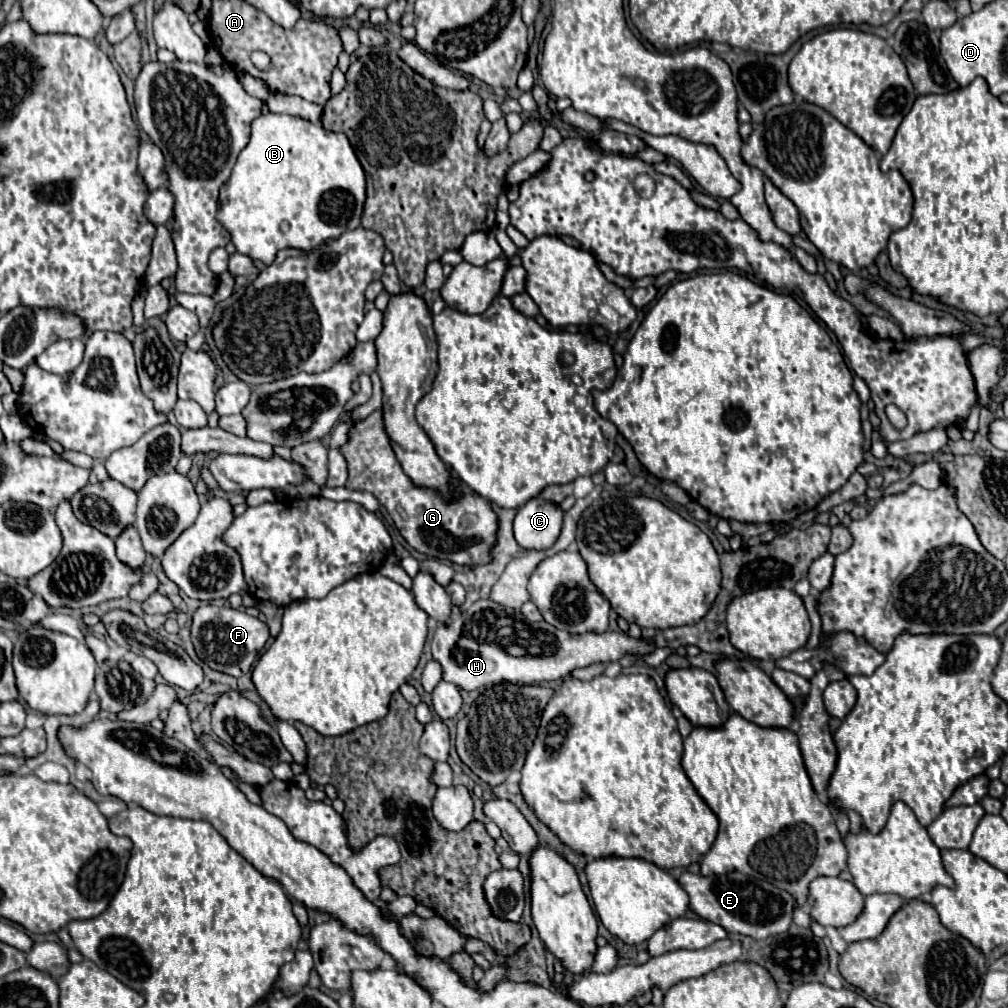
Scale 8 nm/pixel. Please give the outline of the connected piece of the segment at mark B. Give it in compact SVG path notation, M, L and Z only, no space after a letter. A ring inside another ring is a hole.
M266 113L252 121L250 141L238 155L230 179L220 189L216 219L226 227L236 251L270 265L280 249L296 247L310 251L326 239L336 239L344 229L360 225L366 199L366 177L344 133L326 131L322 125L294 115Z

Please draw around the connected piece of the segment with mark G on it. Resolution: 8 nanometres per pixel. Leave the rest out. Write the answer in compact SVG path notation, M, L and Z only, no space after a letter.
M380 409L350 427L348 441L340 447L340 453L344 455L348 465L346 489L372 493L386 507L406 543L418 553L466 567L486 565L492 561L492 549L496 547L498 517L490 503L484 497L466 491L452 471L450 483L458 497L448 499L442 491L430 487L416 487L412 479L402 471L390 447Z

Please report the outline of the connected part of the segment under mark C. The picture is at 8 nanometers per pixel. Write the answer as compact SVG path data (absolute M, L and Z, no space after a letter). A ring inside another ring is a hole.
M534 497L522 505L514 519L516 541L524 549L548 549L560 535L562 509L552 501Z

